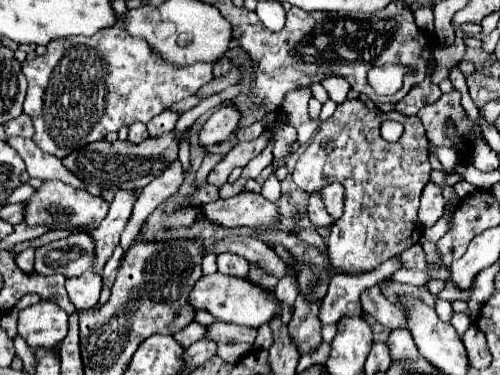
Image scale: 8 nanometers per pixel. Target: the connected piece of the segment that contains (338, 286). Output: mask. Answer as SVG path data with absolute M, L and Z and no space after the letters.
M393 256L391 260L383 262L379 268L373 272L365 274L335 274L329 292L321 302L321 322L325 324L335 324L343 316L357 316L361 314L359 306L359 294L367 290L367 286L373 286L381 282L383 278L393 276L399 270L399 258Z

